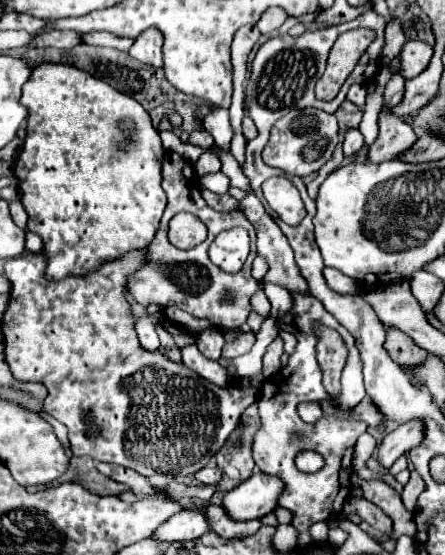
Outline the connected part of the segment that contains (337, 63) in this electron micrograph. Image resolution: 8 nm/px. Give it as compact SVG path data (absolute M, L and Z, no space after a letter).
M354 29L348 33L342 33L330 51L328 65L320 81L316 83L316 97L322 101L332 101L342 83L344 83L350 73L368 49L370 41L374 37L374 31L370 29Z

